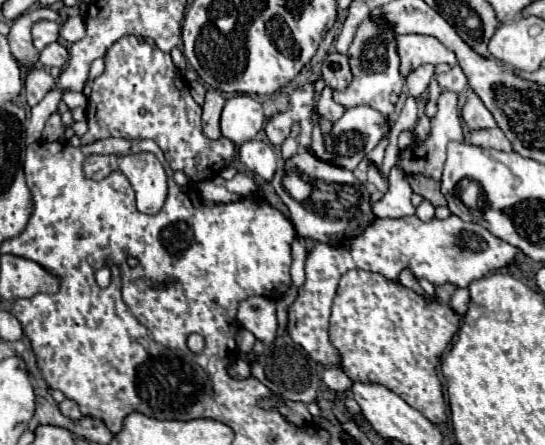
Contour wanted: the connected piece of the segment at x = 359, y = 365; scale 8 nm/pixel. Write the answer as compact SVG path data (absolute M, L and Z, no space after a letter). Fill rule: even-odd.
M347 271L339 281L329 327L331 343L341 353L345 375L357 383L379 383L387 387L429 421L445 427L447 407L437 365L459 329L461 317L451 313L447 305L453 291L451 285L443 285L443 289L437 289L441 303L431 297L433 305L427 305L415 291L387 281L379 273ZM357 347L361 347L361 353L357 353Z

